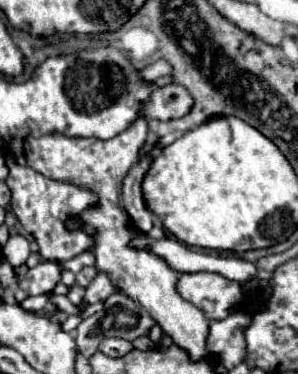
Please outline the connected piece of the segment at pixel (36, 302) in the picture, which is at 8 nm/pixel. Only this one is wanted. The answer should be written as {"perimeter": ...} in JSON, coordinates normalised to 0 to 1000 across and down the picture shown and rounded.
{"perimeter":[[[124,789],[124,794],[91,794],[70,810],[70,821],[91,826],[91,832],[138,832],[151,810],[158,810],[158,789]]]}

